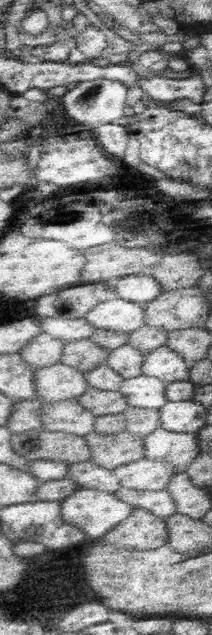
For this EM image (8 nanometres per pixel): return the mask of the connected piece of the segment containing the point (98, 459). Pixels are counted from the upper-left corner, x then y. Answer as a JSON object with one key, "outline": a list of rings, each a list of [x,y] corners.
{"outline":[[[94,430],[85,435],[92,447],[91,461],[112,471],[145,458],[146,438],[129,430],[115,434],[99,434]]]}

